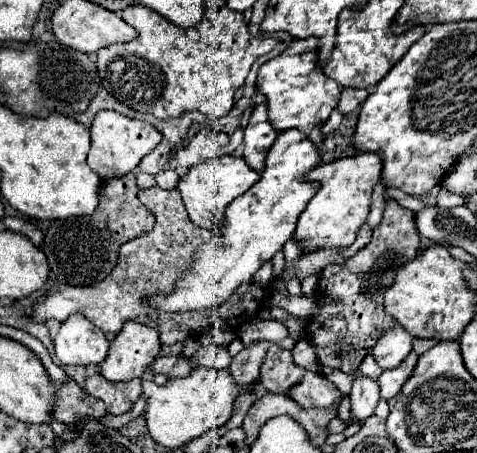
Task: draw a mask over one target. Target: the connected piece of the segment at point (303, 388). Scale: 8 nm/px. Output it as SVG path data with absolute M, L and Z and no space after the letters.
M308 371L294 389L288 393L298 405L304 409L318 409L318 407L330 407L340 401L342 393L336 389L334 383L330 383L324 375Z

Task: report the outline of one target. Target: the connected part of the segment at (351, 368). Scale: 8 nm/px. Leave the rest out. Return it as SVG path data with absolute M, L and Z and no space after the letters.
M396 201L386 203L382 223L374 229L372 241L360 249L354 257L346 259L344 265L328 265L318 283L316 303L320 311L312 315L306 327L316 357L322 365L340 369L344 373L358 371L366 355L378 341L378 333L394 327L394 319L386 315L382 297L394 281L394 271L418 255L420 235L414 223L414 213L400 207Z

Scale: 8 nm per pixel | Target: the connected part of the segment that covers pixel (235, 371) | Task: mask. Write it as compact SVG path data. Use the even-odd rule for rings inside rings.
M260 341L260 343L254 343L254 345L248 345L246 349L242 349L234 359L232 359L232 365L228 367L230 375L234 377L234 381L240 385L240 387L246 387L246 385L254 385L254 381L258 381L258 375L260 375L260 365L262 365L262 359L268 351L272 343L268 341Z

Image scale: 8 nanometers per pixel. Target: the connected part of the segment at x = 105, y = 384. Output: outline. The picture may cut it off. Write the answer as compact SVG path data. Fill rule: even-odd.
M94 373L86 379L84 391L96 399L102 399L108 407L108 413L124 415L132 409L132 405L140 397L142 387L140 387L140 379L112 383L112 381L106 381L100 373Z

